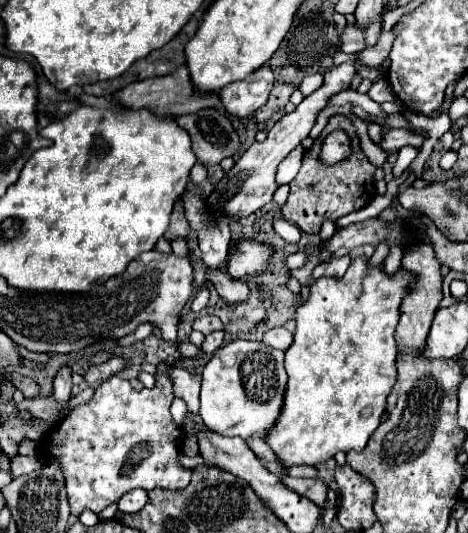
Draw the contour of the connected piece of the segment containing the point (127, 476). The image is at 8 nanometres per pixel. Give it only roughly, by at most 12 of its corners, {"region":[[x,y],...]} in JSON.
{"region":[[174,364],[154,388],[104,380],[44,436],[70,508],[178,490]]}

